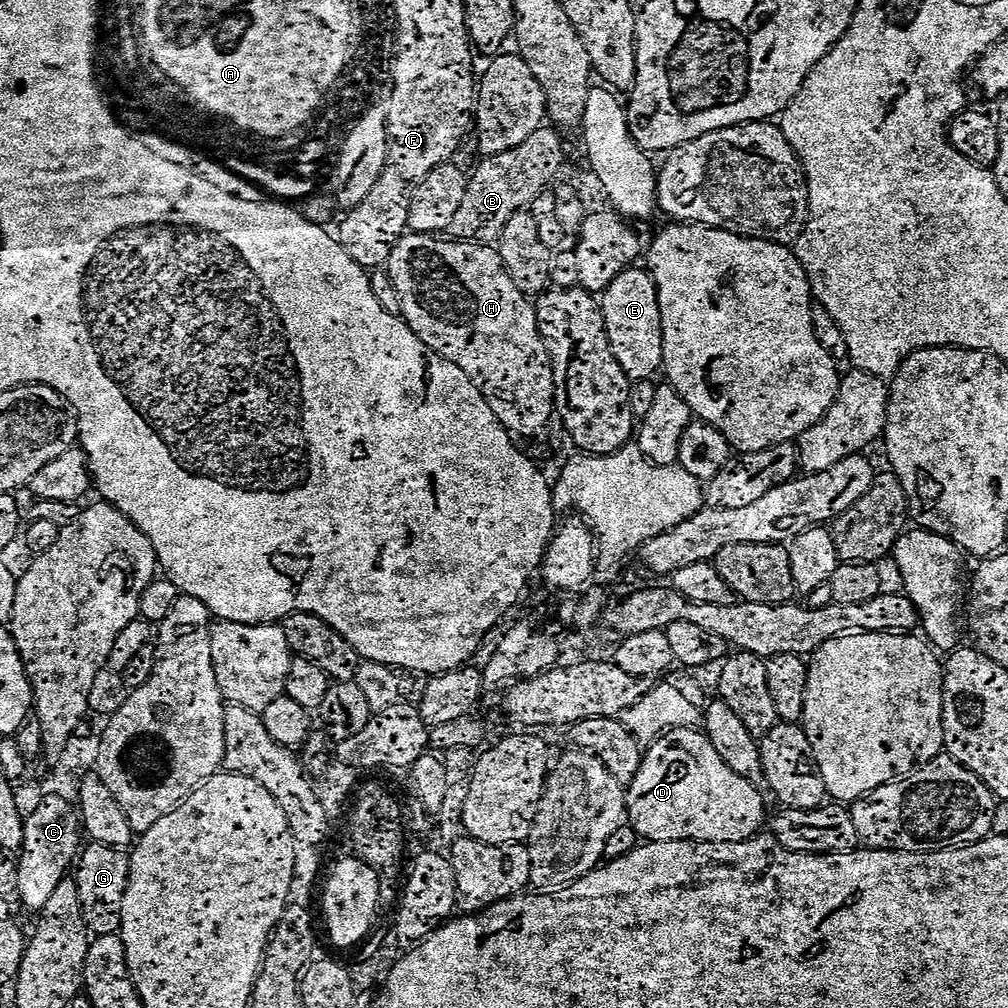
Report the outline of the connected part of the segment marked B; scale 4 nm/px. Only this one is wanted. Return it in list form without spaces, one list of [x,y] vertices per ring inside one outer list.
[[[545,126],[530,134],[522,146],[487,157],[485,164],[471,173],[466,198],[450,229],[451,239],[499,245],[510,218],[532,206],[544,191],[547,193],[557,183],[556,175],[564,168],[564,140],[559,135],[563,136],[555,127]]]

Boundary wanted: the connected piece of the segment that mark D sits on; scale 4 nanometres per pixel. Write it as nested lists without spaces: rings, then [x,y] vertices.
[[[675,728],[658,740],[653,740],[644,753],[644,761],[632,784],[627,785],[627,823],[644,842],[682,842],[693,840],[703,844],[740,844],[753,839],[764,824],[764,796],[757,785],[734,774],[718,755],[703,731],[695,728]]]

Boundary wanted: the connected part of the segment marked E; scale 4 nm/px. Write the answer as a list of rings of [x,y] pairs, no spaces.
[[[633,266],[623,272],[602,296],[604,321],[614,358],[618,358],[622,370],[633,382],[652,380],[655,372],[659,373],[664,366],[664,327],[660,313],[660,295],[651,271],[641,268]]]

